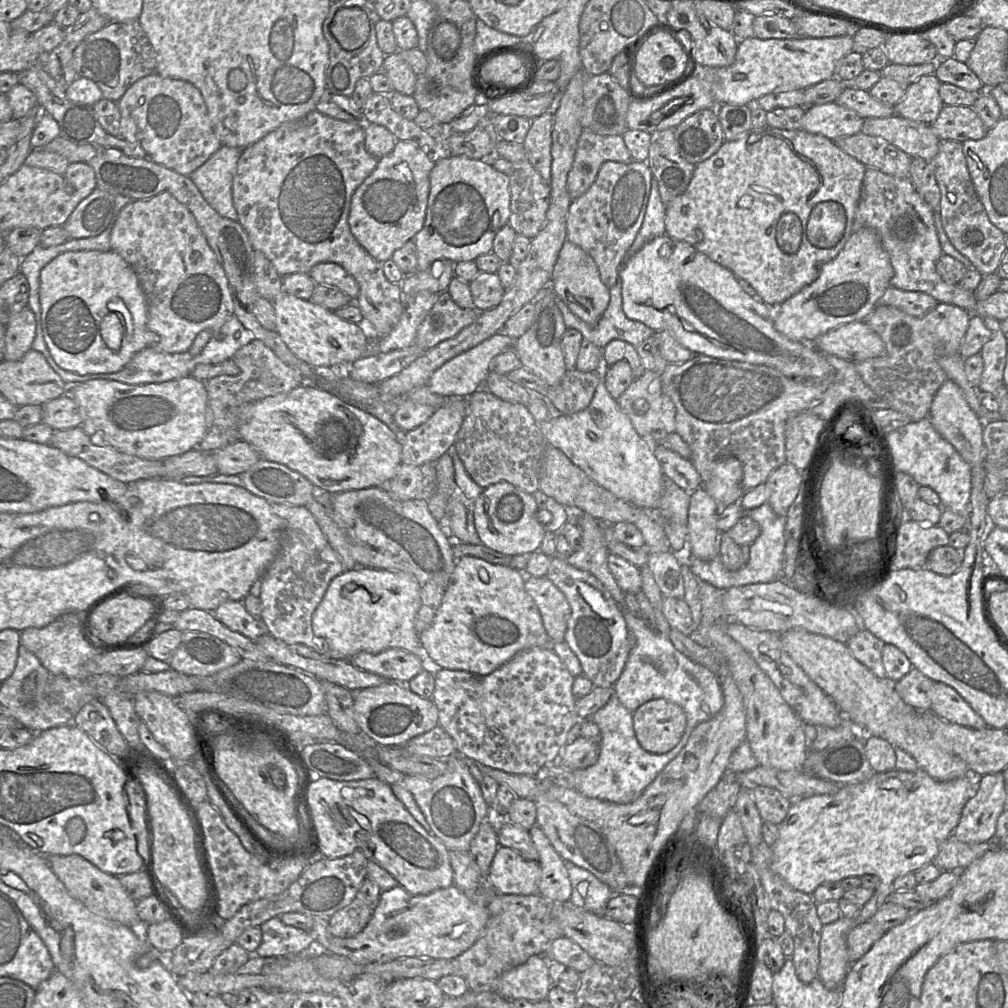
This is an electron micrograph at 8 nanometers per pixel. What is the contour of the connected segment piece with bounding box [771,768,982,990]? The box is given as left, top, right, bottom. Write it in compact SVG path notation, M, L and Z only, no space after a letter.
M897 769L875 773L869 780L857 784L843 785L833 794L812 795L792 801L785 819L777 825L778 837L771 846L771 869L792 888L812 895L824 883L839 882L847 877L876 875L880 879L874 894L860 909L856 918L840 917L822 927L819 944L818 978L830 990L841 989L850 968L846 937L855 926L872 918L878 909L888 901L893 891L893 881L907 873L915 873L932 863L940 845L959 824L967 801L978 791L982 775L969 773L950 781L938 781L924 770L914 772Z

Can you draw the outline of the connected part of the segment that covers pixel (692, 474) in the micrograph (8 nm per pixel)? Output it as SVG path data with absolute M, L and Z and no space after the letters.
M653 446L653 453L664 475L672 479L680 488L692 493L702 487L701 476L689 459L683 458L664 446Z

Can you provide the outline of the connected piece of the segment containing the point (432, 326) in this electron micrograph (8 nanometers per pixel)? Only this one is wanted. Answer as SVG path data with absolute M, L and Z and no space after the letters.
M445 291L420 324L413 344L427 351L473 324L478 314L476 308L458 306Z

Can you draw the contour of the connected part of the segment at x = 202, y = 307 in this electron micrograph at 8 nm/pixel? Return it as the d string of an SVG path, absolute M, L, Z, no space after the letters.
M162 192L160 194L157 194L154 197L146 199L146 200L132 200L126 206L124 206L122 208L122 210L120 211L120 213L116 219L116 222L114 224L114 227L112 229L111 237L110 237L110 244L111 244L111 250L117 252L120 256L122 256L124 258L124 260L126 262L128 262L130 264L130 266L134 269L134 271L137 274L137 277L139 279L141 288L144 292L145 299L146 299L146 305L147 305L147 325L148 325L149 330L157 336L157 343L155 345L149 346L149 347L155 347L155 348L157 348L163 352L166 352L166 353L186 352L189 350L194 339L201 331L206 330L206 329L210 329L212 331L214 331L215 329L219 329L227 319L229 319L231 316L234 316L234 305L233 305L233 301L231 298L231 293L228 288L227 276L225 274L224 269L222 268L222 265L220 264L220 262L219 262L218 258L216 257L215 253L213 252L213 250L208 245L207 240L206 240L204 234L202 233L202 231L200 230L192 213L183 204L181 204L178 200L176 200L170 193Z

